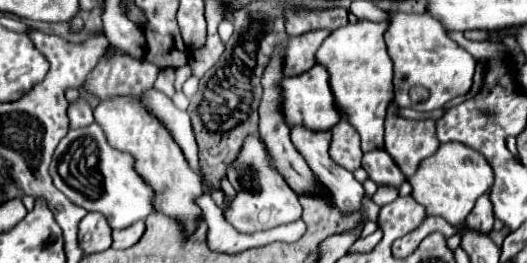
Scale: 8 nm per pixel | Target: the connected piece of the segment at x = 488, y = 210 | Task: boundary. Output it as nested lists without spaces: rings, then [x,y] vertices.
[[[490,190],[486,194],[482,194],[474,206],[474,210],[470,212],[470,216],[466,218],[466,226],[480,230],[480,232],[490,232],[494,224],[494,214],[492,214],[492,202],[490,202]]]

